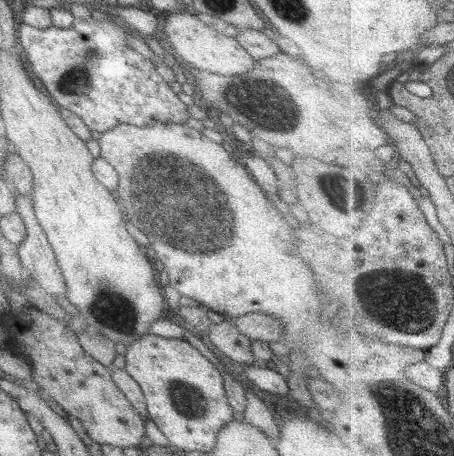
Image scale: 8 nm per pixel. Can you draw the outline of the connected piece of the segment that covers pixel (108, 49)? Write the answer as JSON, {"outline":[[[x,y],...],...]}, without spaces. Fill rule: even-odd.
{"outline":[[[94,17],[87,20],[74,18],[68,29],[48,26],[36,29],[24,22],[17,23],[17,45],[25,55],[30,71],[44,85],[53,104],[80,117],[91,131],[102,134],[119,124],[151,127],[159,123],[184,124],[190,117],[187,106],[178,99],[169,85],[156,72],[153,63],[136,50],[126,46],[128,29],[112,17]]]}

